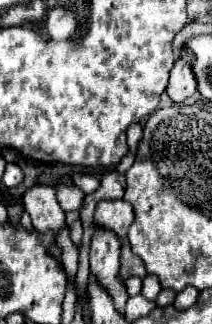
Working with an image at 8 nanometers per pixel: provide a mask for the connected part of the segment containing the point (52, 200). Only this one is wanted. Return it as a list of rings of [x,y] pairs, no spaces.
[[[36,184],[28,188],[22,196],[24,210],[32,218],[32,226],[40,232],[54,230],[58,232],[62,226],[66,226],[64,210],[56,202],[56,190],[46,184]]]

